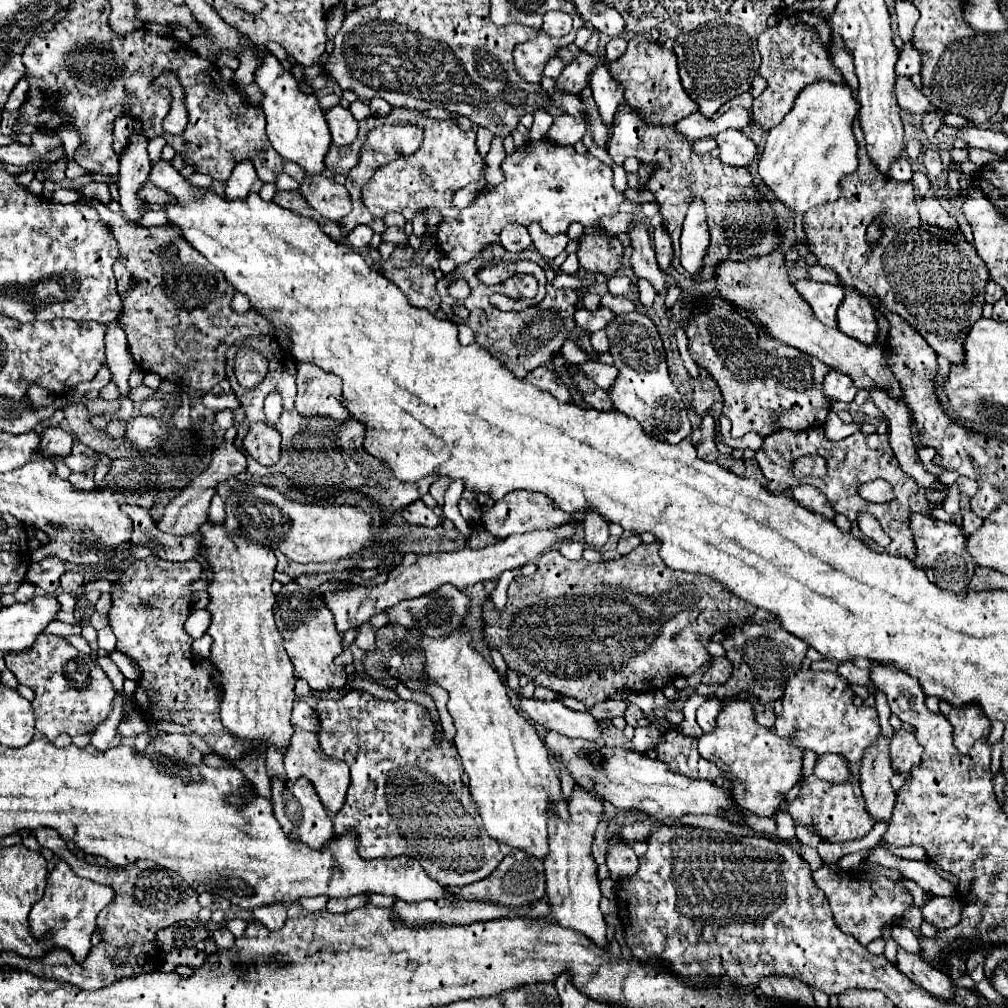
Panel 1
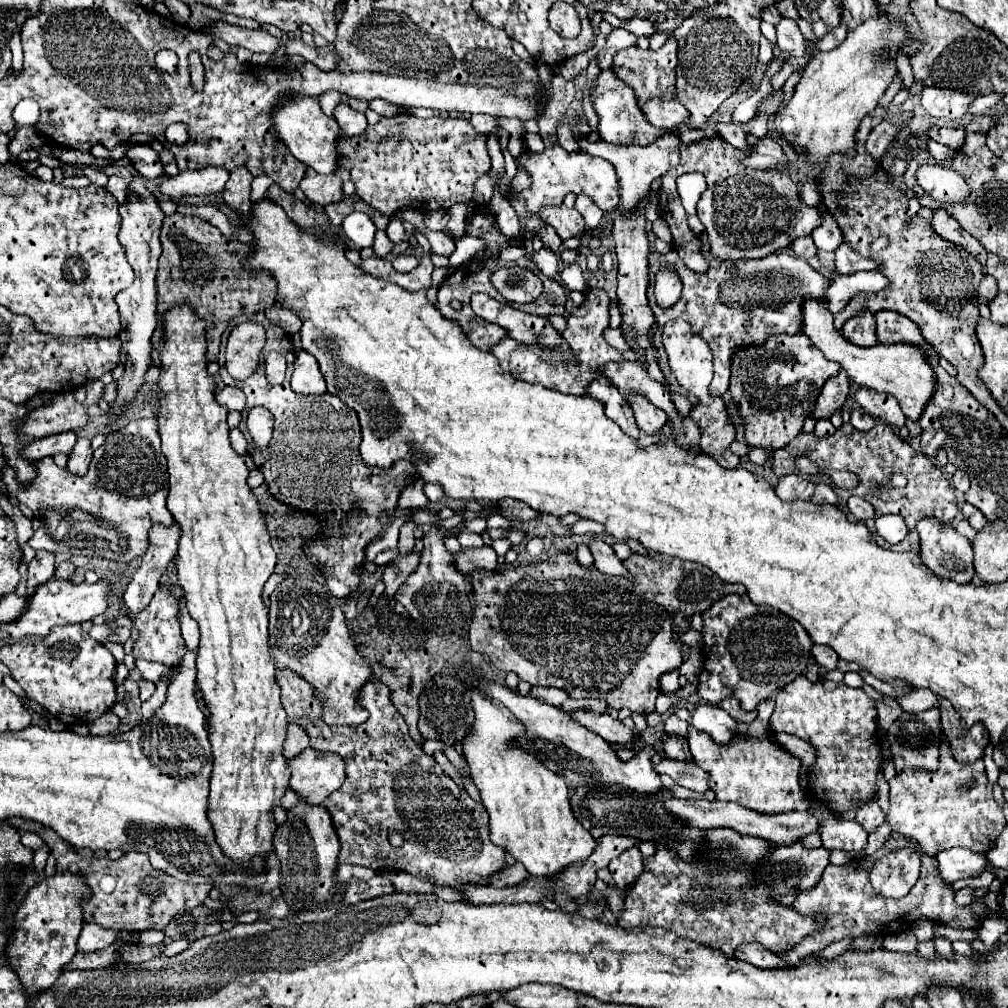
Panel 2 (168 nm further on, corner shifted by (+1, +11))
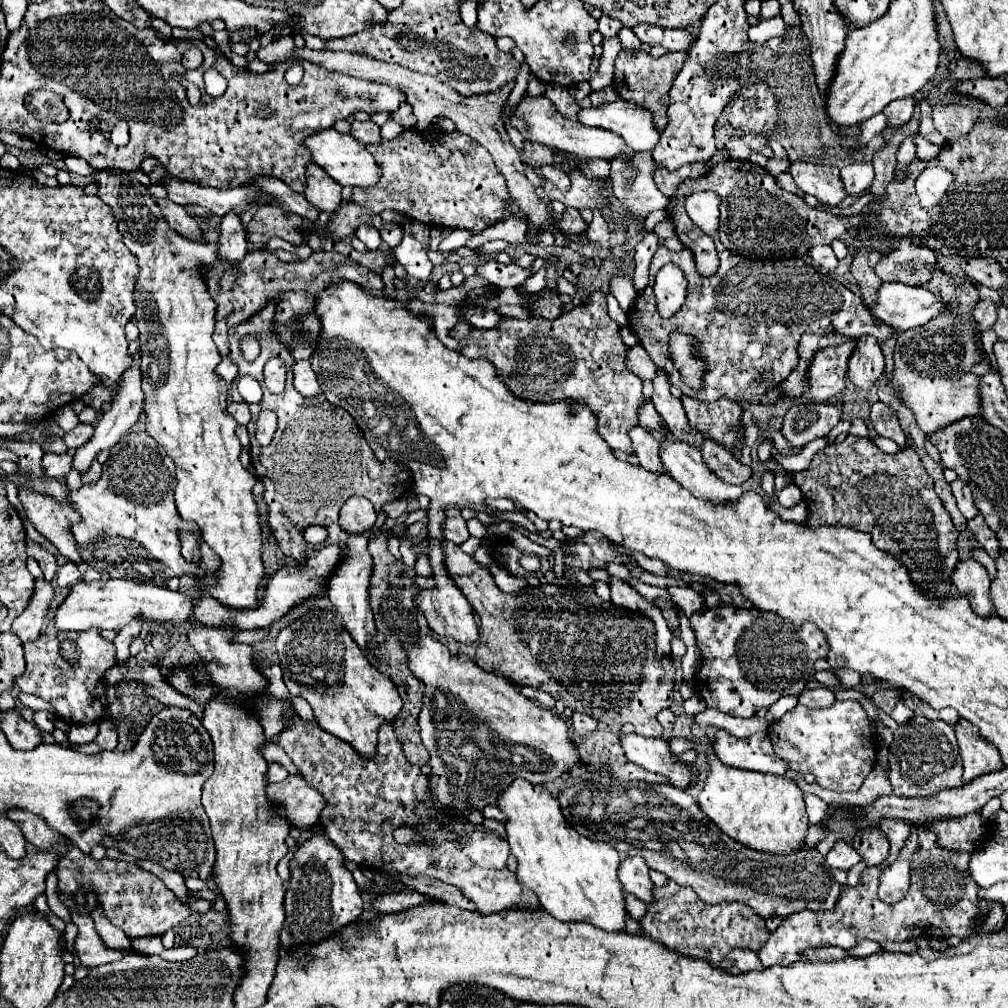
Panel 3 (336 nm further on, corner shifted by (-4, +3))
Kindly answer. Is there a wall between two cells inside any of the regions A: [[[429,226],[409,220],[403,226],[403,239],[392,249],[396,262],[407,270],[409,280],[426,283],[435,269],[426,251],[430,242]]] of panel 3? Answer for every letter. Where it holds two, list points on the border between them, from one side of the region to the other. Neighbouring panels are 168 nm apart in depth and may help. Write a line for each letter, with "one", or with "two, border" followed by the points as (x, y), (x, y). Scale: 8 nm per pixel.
A: one

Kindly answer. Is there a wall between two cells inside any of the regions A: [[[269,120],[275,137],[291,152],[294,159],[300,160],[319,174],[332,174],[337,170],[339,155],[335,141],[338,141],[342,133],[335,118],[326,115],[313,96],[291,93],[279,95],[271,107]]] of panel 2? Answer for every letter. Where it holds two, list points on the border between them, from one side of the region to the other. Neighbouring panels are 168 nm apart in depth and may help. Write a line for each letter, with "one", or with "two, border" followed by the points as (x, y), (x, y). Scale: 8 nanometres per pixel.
A: one

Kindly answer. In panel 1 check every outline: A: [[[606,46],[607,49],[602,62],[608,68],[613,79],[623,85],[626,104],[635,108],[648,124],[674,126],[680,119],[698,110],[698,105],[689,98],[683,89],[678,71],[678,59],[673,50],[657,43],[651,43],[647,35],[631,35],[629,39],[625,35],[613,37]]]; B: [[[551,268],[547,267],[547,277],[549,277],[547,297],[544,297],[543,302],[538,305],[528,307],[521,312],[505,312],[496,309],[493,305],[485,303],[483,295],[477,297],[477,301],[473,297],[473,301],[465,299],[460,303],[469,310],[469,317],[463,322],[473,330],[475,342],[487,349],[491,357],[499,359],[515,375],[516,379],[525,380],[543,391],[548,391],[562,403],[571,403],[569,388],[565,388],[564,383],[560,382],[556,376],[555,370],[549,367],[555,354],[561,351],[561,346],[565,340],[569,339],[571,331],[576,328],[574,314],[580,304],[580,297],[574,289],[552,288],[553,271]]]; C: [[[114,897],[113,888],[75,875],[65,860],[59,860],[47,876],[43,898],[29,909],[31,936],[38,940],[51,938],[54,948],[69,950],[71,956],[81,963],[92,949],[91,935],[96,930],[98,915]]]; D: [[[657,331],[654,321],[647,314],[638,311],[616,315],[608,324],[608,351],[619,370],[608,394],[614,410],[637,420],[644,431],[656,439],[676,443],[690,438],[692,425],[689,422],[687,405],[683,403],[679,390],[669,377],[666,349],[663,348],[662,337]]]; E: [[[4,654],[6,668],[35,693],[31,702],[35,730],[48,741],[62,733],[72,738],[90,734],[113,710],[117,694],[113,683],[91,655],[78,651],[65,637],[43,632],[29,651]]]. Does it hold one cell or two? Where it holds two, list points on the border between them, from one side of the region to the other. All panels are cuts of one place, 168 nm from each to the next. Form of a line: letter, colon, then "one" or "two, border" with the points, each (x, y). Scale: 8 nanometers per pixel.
A: two, border (628, 39), (626, 49), (622, 55), (608, 68)
B: two, border (549, 368), (544, 365), (536, 366), (524, 379)
C: one
D: one
E: one

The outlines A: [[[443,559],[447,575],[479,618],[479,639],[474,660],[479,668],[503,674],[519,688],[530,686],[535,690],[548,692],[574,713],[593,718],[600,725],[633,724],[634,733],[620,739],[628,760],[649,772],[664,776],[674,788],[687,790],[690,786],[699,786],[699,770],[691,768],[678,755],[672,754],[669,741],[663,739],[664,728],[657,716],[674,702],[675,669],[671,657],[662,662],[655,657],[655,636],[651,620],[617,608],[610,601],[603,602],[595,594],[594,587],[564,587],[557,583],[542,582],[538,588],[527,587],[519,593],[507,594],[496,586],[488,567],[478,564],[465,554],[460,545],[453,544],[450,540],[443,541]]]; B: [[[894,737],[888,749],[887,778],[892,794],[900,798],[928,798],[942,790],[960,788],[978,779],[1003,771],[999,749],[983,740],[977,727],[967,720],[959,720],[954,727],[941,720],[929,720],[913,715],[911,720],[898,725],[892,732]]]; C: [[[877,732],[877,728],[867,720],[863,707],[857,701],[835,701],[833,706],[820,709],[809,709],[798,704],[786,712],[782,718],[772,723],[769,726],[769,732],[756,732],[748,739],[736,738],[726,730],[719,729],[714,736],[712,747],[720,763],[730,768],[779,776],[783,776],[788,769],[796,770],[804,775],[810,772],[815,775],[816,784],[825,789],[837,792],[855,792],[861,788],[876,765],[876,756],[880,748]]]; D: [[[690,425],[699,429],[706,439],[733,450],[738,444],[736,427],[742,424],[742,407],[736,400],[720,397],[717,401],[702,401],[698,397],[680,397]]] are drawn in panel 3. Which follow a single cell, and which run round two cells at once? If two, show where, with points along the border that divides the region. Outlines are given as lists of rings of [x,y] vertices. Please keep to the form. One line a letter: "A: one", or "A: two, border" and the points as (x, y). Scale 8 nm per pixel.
A: two, border (633, 733), (648, 736), (662, 737)
B: two, border (954, 727), (961, 759), (961, 778), (964, 783)
C: two, border (769, 732), (767, 737), (770, 740), (774, 754), (788, 768)
D: one

